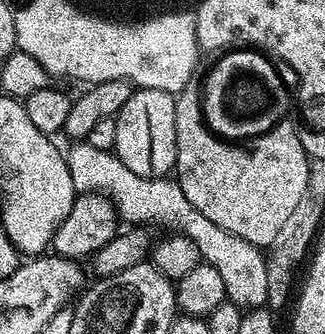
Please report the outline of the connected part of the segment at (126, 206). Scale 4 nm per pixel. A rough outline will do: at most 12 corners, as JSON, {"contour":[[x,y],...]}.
{"contour":[[76,140],[76,194],[103,193],[135,227],[197,243],[244,311],[267,305],[260,246],[205,219],[170,176],[142,177]]}

